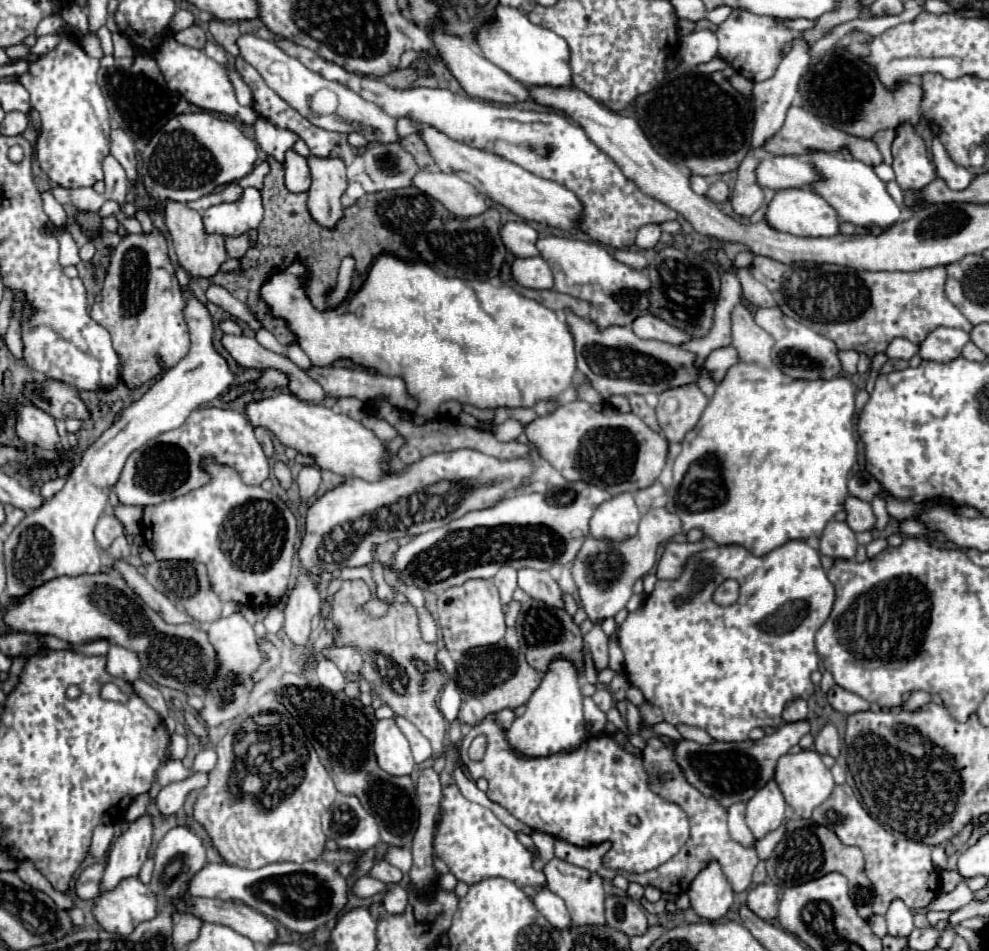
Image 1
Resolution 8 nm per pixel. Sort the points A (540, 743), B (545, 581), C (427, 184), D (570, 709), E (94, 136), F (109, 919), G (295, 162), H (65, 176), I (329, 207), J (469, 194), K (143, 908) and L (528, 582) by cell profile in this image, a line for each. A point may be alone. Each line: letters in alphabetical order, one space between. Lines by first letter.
A D
B L
C J
E H
F K
G
I

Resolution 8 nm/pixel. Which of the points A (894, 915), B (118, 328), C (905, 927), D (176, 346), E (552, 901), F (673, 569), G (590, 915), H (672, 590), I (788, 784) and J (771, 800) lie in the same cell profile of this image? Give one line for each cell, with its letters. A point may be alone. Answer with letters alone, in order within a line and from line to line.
A C
B D
E
F
G
H
I
J

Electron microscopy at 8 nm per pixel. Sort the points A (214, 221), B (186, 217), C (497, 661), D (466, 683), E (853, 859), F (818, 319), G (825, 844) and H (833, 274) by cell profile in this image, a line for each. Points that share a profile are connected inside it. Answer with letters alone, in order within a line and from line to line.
A
B
C D
E G
F H

